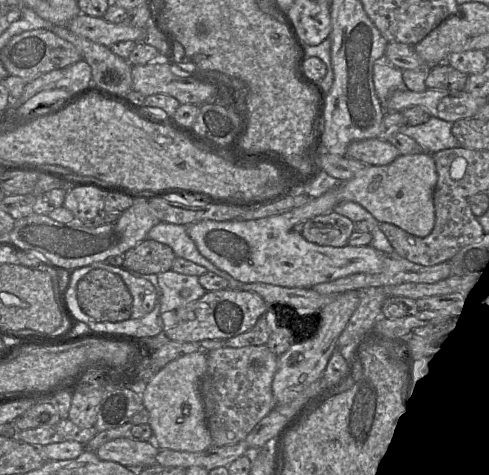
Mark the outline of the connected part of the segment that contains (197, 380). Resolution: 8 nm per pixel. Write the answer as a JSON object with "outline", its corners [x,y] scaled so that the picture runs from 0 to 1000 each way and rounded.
{"outline":[[[405,737],[346,762],[288,817],[313,928],[325,945],[411,952],[434,939],[411,836],[411,798],[421,773],[421,739]]]}

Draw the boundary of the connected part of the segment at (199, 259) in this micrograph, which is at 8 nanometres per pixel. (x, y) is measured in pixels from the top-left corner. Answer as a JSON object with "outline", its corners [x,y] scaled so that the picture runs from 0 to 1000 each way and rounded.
{"outline":[[[325,467],[307,482],[299,503],[311,503],[339,514],[352,522],[362,541],[393,549],[419,562],[425,571],[456,583],[466,592],[468,608],[493,606],[495,594],[448,566],[407,531],[401,514],[384,495],[380,474]]]}

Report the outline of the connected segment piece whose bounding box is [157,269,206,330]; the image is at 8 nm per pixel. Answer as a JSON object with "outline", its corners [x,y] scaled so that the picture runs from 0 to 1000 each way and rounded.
{"outline":[[[352,566],[321,577],[321,585],[331,613],[321,678],[333,695],[337,680],[331,661],[403,634],[421,611],[407,596],[405,581],[368,577]]]}

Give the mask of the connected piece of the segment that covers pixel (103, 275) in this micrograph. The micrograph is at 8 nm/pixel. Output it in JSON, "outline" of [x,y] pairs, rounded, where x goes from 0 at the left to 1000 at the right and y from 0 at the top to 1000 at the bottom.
{"outline":[[[213,566],[180,573],[157,600],[166,653],[198,678],[268,669],[272,625],[241,577]]]}

